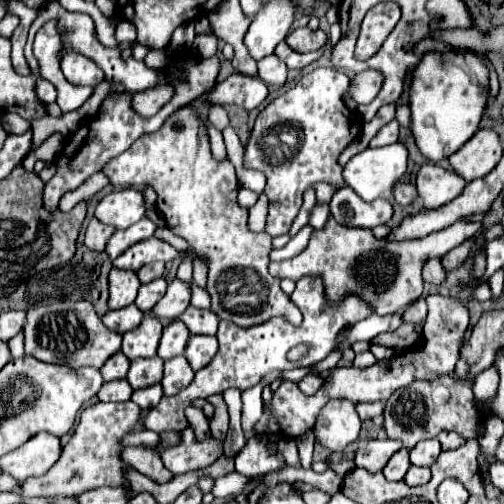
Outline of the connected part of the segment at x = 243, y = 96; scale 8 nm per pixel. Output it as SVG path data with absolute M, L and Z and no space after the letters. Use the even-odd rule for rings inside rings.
M233 72L227 80L219 82L208 95L208 101L214 105L243 104L247 110L255 108L267 98L267 84L257 76L245 76Z

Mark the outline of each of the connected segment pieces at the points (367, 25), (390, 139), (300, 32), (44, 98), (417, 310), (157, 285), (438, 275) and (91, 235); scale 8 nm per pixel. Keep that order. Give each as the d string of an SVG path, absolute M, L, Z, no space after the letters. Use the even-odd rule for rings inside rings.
M383 2L379 6L373 6L361 24L361 34L355 46L355 60L369 60L371 56L375 56L399 18L401 10L399 6L395 6L395 2Z
M393 120L393 122L389 122L389 124L385 124L377 134L375 134L375 138L371 140L371 144L369 146L387 146L387 144L393 144L393 142L397 142L397 132L399 132L399 124Z
M307 26L305 28L297 28L293 30L285 42L295 50L295 52L313 52L313 50L319 50L325 42L327 42L327 36L323 30L309 30Z
M37 80L35 94L45 104L53 104L55 102L55 86L51 86L51 82L47 82L47 80Z
M421 298L419 302L413 302L411 306L407 306L407 310L403 312L405 322L423 322L427 318L427 304Z
M157 278L157 280L149 282L149 284L143 284L143 286L139 288L139 294L137 294L135 304L139 306L139 310L143 310L143 312L151 312L151 308L163 298L165 290L167 290L167 282L165 282L165 278Z
M431 258L423 266L423 280L431 284L441 284L445 280L445 270L441 266L441 258Z
M93 218L87 226L87 232L85 232L85 246L95 250L95 252L103 252L105 244L113 236L113 232L115 230L111 226L107 226L107 224L99 222L97 218Z

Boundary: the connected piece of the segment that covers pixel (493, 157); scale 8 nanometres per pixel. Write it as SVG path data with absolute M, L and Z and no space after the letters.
M477 130L475 136L463 148L449 156L449 164L461 178L465 178L465 182L471 182L489 174L497 166L501 156L503 146L497 132Z

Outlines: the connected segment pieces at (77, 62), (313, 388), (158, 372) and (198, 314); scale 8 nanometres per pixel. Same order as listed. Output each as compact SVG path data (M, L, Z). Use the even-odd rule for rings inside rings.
M65 52L61 60L61 70L65 78L71 84L81 84L81 86L97 86L105 80L105 72L87 56L77 54L77 52Z
M307 374L301 382L299 382L299 388L303 394L313 394L319 390L319 386L323 384L323 378L319 374Z
M159 356L155 358L137 358L131 362L131 368L127 372L127 382L133 390L147 388L153 384L159 384L163 376L163 360Z
M189 306L179 316L179 320L189 328L191 334L209 334L209 336L215 336L217 334L219 318L211 310L201 310L201 308Z

